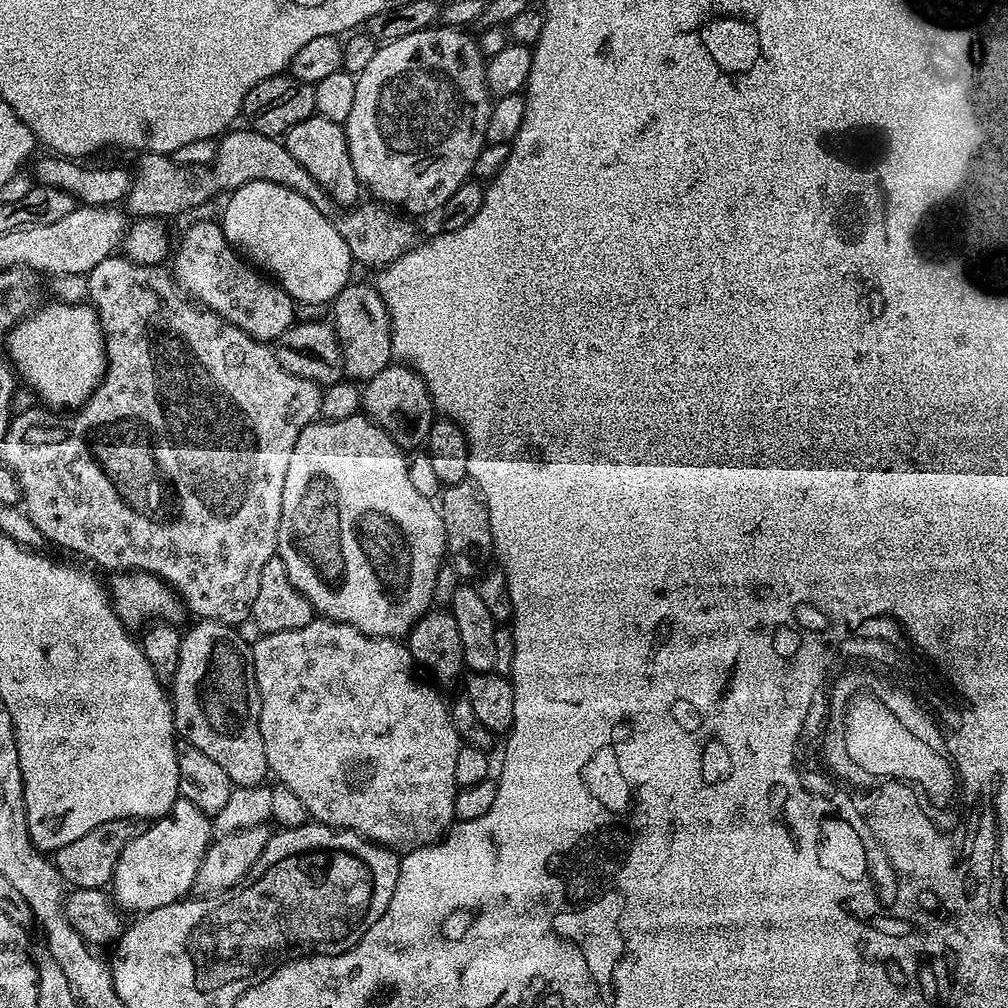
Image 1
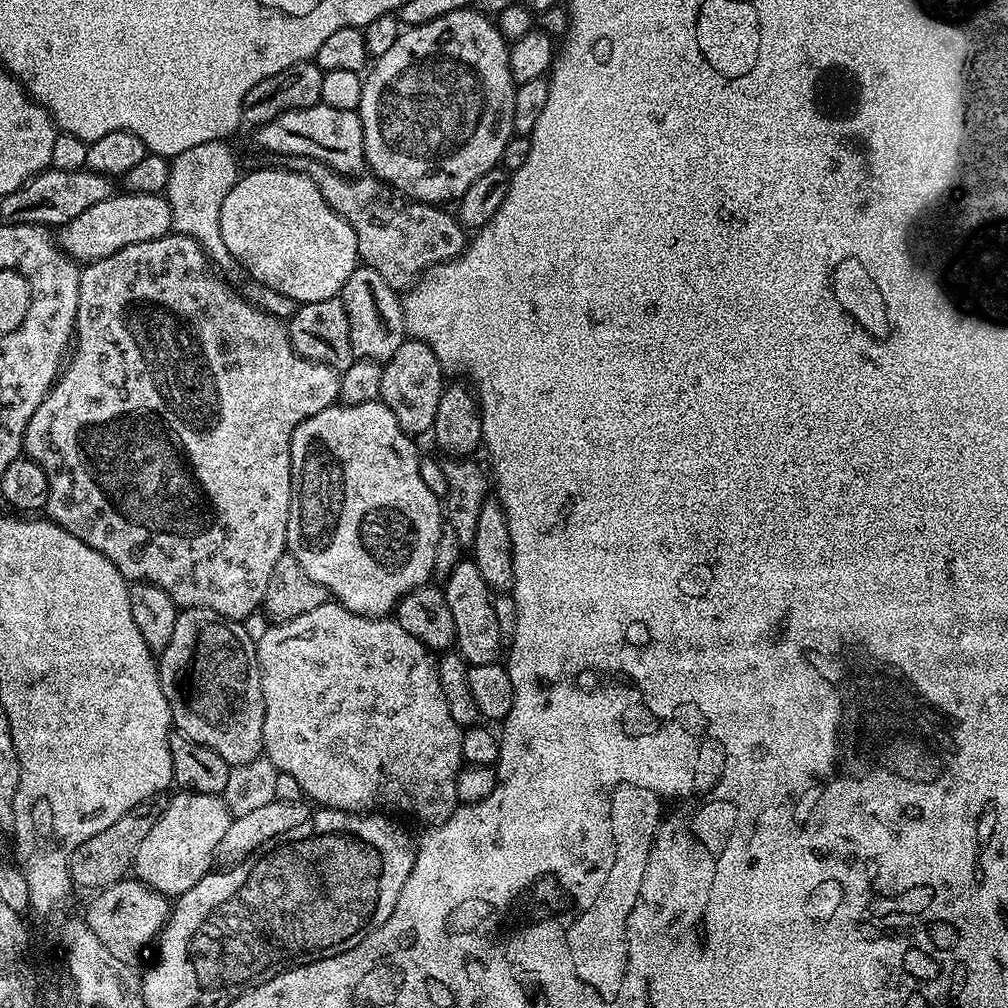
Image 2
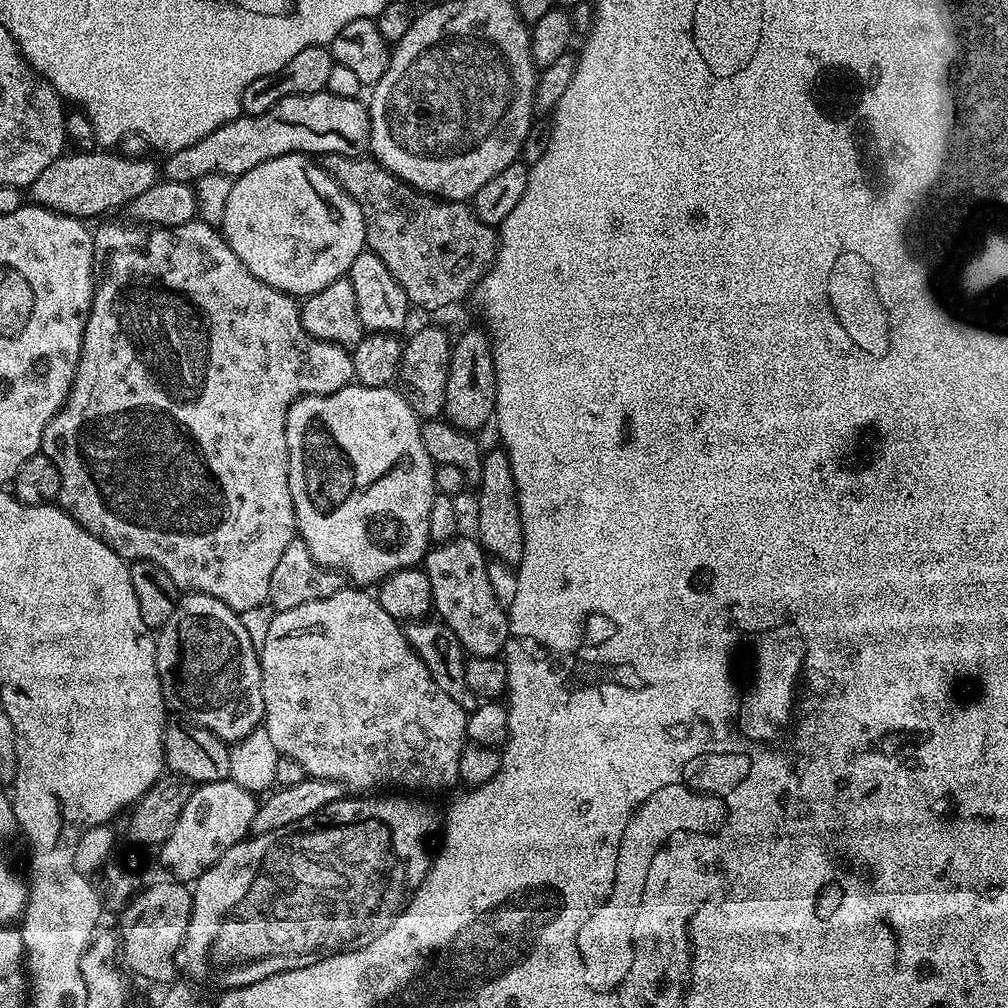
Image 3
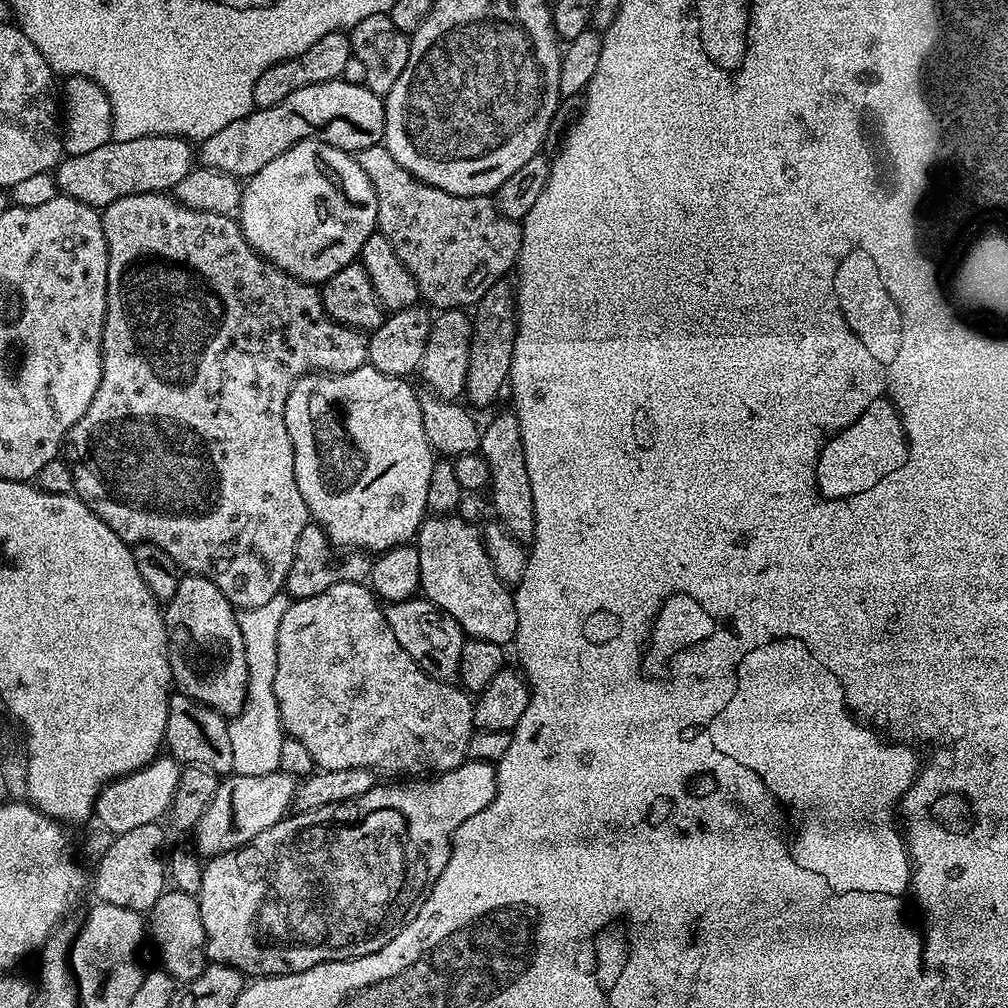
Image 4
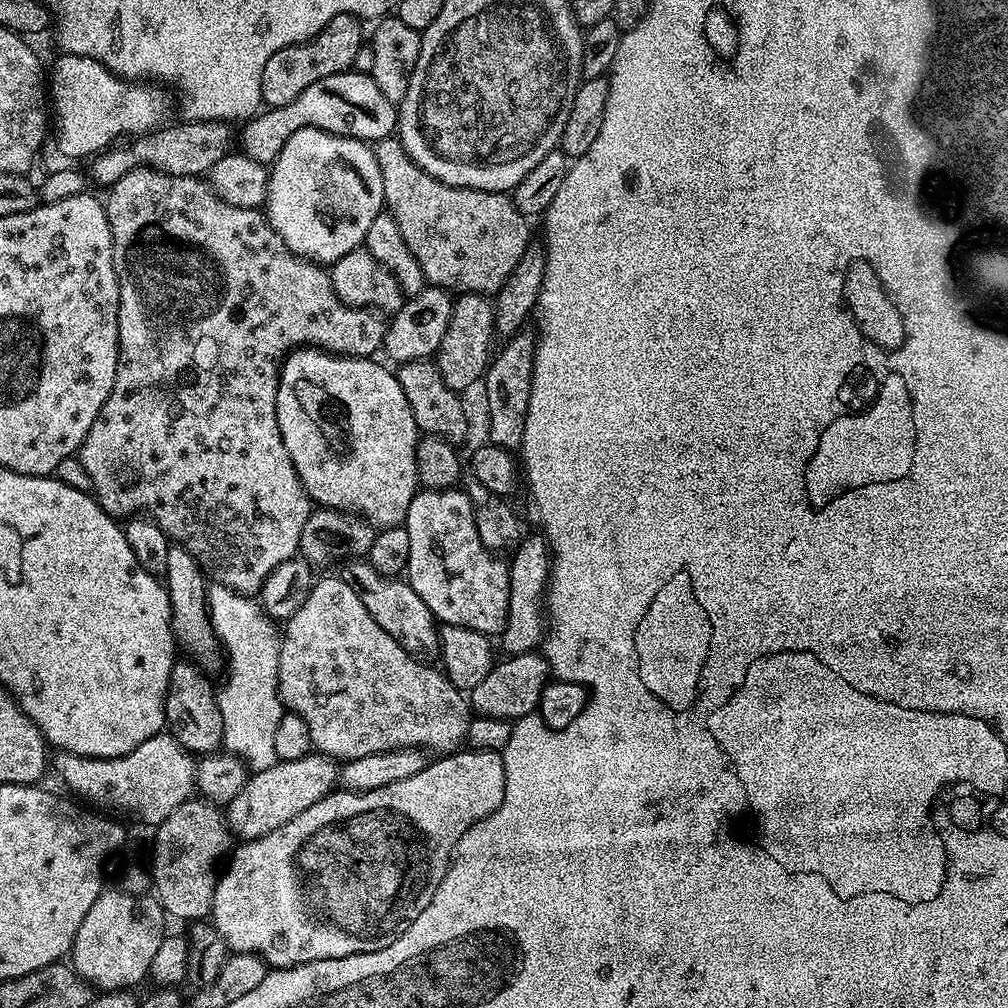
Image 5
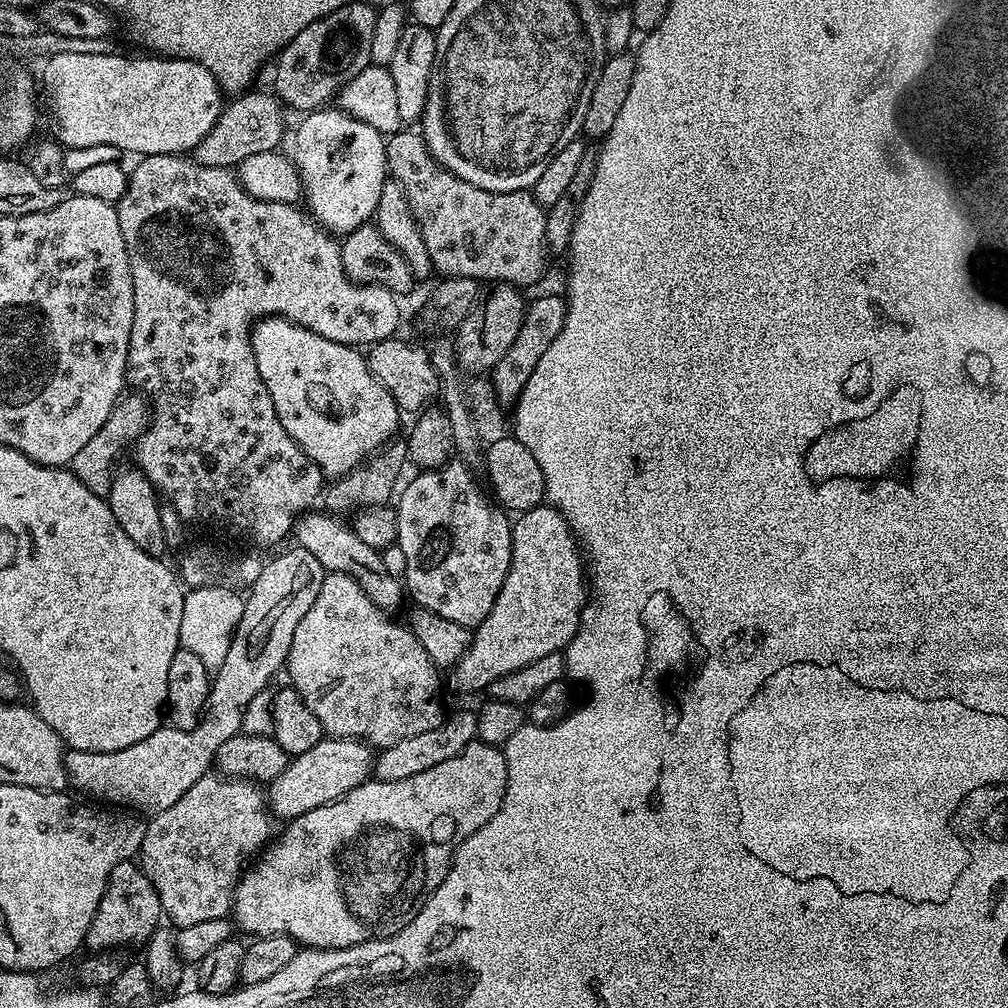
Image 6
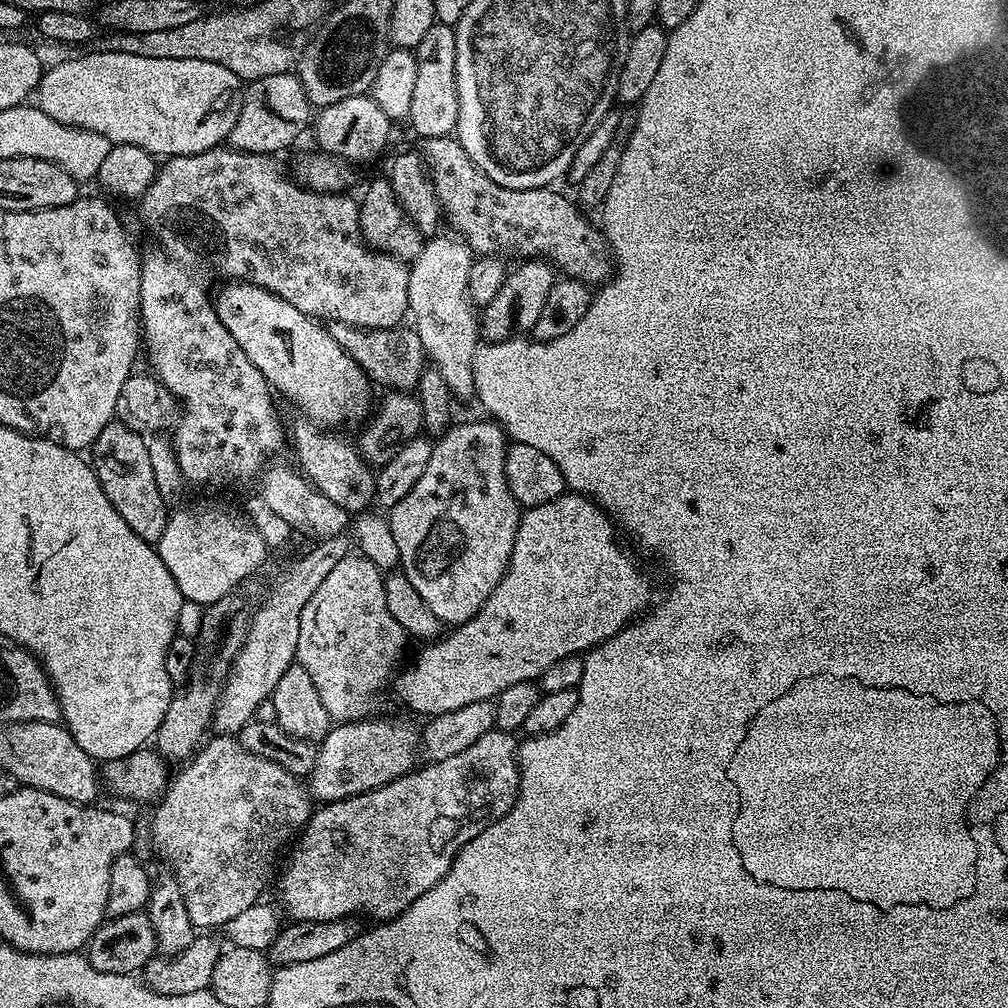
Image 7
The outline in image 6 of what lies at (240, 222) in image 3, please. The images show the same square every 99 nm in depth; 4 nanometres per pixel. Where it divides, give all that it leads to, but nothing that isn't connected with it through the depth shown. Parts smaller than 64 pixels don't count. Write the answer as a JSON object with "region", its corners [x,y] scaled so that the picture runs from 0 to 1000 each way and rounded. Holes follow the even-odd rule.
{"region":[[[322,105],[313,111],[305,112],[294,127],[294,168],[298,171],[300,198],[311,218],[318,226],[334,235],[340,236],[355,224],[366,221],[372,215],[375,196],[385,175],[383,161],[382,136],[371,125],[344,115],[336,106]]]}

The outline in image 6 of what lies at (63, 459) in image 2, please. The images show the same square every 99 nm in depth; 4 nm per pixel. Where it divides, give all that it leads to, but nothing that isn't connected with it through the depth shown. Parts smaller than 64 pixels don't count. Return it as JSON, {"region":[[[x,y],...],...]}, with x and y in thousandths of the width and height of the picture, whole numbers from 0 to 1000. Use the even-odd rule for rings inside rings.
{"region":[[[183,153],[145,155],[134,161],[135,168],[130,168],[126,176],[126,187],[114,201],[117,224],[121,224],[121,240],[125,240],[129,276],[133,284],[133,323],[129,323],[125,377],[132,386],[146,391],[153,398],[150,421],[133,440],[134,463],[143,469],[143,473],[150,478],[156,489],[169,502],[173,502],[180,517],[199,516],[200,519],[211,520],[214,524],[231,524],[240,535],[247,536],[258,544],[266,544],[269,540],[281,541],[281,536],[291,531],[296,513],[307,507],[313,501],[310,500],[313,496],[314,499],[318,495],[323,483],[323,473],[321,467],[294,441],[292,435],[284,431],[280,419],[276,419],[272,395],[268,395],[268,387],[264,387],[264,379],[260,379],[260,371],[256,371],[256,359],[250,350],[250,322],[268,313],[279,313],[304,327],[312,327],[312,331],[319,331],[319,335],[327,335],[327,339],[368,343],[380,337],[388,337],[394,332],[398,299],[392,290],[378,282],[350,280],[341,270],[337,242],[332,233],[318,226],[305,209],[297,210],[294,202],[253,198],[248,191],[242,189],[238,176],[231,168],[200,165],[194,158]]]}

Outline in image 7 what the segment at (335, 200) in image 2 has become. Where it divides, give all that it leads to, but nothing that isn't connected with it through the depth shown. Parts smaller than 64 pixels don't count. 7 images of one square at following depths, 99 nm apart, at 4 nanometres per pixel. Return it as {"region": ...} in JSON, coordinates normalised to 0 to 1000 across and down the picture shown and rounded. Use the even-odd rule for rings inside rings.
{"region":[[[426,135],[420,140],[419,154],[425,165],[427,178],[433,194],[437,198],[438,211],[442,218],[449,222],[459,239],[465,243],[469,251],[477,255],[509,250],[515,256],[536,255],[544,259],[549,267],[555,268],[561,275],[582,280],[593,284],[609,269],[608,259],[605,257],[603,239],[594,225],[591,226],[575,211],[576,207],[551,186],[543,187],[503,187],[490,181],[478,169],[474,169],[472,162],[458,149],[455,139],[448,135]]]}

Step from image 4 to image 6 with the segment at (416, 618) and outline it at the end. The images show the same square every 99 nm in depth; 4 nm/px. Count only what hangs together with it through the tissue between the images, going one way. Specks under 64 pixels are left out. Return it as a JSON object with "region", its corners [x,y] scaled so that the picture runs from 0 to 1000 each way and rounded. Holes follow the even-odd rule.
{"region":[[[307,506],[295,515],[292,521],[293,539],[308,546],[308,550],[312,550],[315,558],[319,558],[322,568],[334,567],[351,573],[355,581],[359,581],[359,585],[371,597],[371,601],[383,608],[392,608],[392,603],[400,597],[401,591],[403,595],[403,583],[394,572],[385,568],[380,551],[374,545],[363,542],[363,538],[355,534],[351,525],[337,517],[340,515],[336,511],[324,506],[313,507]]]}

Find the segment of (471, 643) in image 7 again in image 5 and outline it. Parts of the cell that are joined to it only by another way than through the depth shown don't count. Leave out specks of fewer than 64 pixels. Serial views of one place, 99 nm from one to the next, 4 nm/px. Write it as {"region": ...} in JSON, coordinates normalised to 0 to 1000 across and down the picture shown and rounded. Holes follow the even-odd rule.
{"region":[[[521,531],[511,541],[504,572],[506,573],[506,601],[504,602],[504,616],[500,626],[494,632],[501,648],[529,646],[539,636],[542,630],[542,584],[544,582],[544,568],[546,566],[546,549],[544,538],[539,531]]]}

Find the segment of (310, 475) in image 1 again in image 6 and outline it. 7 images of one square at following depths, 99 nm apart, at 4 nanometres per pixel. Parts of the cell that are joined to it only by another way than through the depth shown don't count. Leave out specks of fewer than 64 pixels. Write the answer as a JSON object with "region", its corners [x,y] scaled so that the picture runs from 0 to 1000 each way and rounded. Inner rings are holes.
{"region":[[[268,313],[250,322],[250,350],[256,359],[256,371],[272,395],[276,419],[292,435],[292,438],[321,467],[322,473],[336,474],[361,459],[374,444],[386,439],[394,432],[399,410],[391,395],[371,375],[360,348],[347,341],[327,339],[312,327],[304,327],[279,313]]]}

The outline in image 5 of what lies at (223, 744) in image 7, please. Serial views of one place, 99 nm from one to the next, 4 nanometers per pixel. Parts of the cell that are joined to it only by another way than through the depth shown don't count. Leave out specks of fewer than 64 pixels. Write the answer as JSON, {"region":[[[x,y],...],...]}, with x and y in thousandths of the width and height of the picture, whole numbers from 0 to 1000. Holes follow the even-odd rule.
{"region":[[[188,792],[173,808],[154,818],[153,825],[149,877],[155,892],[170,912],[201,914],[210,904],[216,862],[232,837],[223,807],[201,792]]]}

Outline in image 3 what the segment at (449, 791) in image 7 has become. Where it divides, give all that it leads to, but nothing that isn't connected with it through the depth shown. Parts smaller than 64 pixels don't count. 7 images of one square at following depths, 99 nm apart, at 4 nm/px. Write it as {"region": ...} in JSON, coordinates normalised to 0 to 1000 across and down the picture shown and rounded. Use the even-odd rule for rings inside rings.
{"region":[[[361,788],[358,790],[361,790],[358,794],[348,794],[348,792],[332,794],[327,800],[308,808],[308,812],[300,812],[276,823],[247,828],[232,839],[228,839],[228,843],[224,843],[224,847],[220,847],[220,851],[212,855],[210,862],[202,865],[192,875],[187,930],[183,933],[183,939],[180,940],[178,946],[182,959],[184,956],[192,967],[202,968],[204,975],[215,976],[218,982],[239,980],[248,978],[260,970],[268,970],[272,966],[308,958],[314,952],[327,950],[331,946],[350,944],[359,938],[367,938],[371,931],[387,923],[387,915],[395,911],[395,907],[405,896],[409,886],[415,883],[415,879],[423,871],[425,860],[429,858],[431,830],[438,824],[438,810],[421,795],[424,793],[410,792],[405,788]]]}

